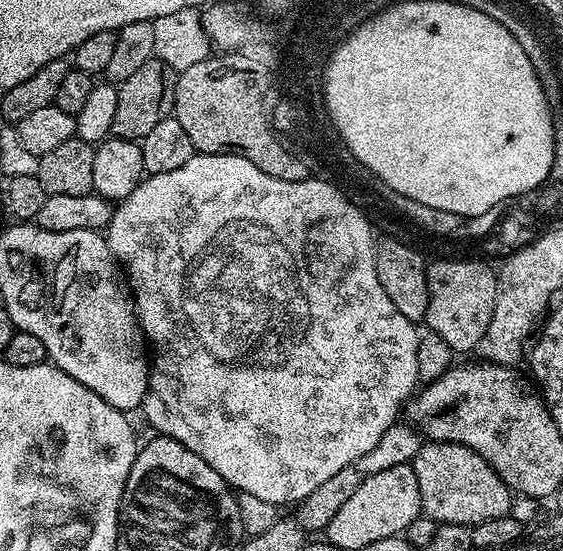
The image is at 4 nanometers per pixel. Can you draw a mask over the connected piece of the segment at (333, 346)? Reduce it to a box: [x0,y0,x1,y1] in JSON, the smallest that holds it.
[105,152,420,508]

